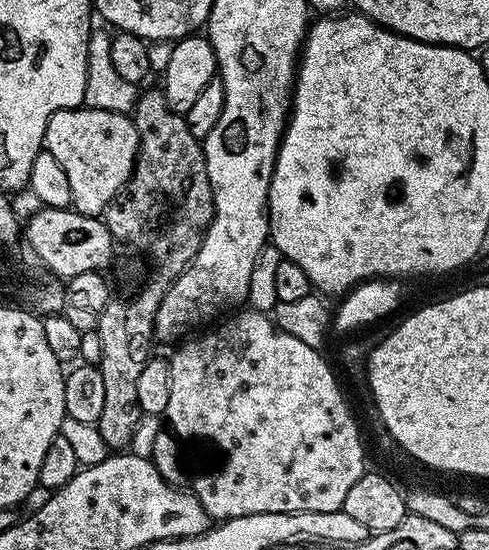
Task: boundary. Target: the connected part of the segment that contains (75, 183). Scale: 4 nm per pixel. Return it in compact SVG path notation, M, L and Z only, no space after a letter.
M81 105L50 117L44 134L44 147L54 153L58 165L62 165L66 178L70 180L74 210L79 215L100 217L132 176L140 148L140 134L127 114Z

